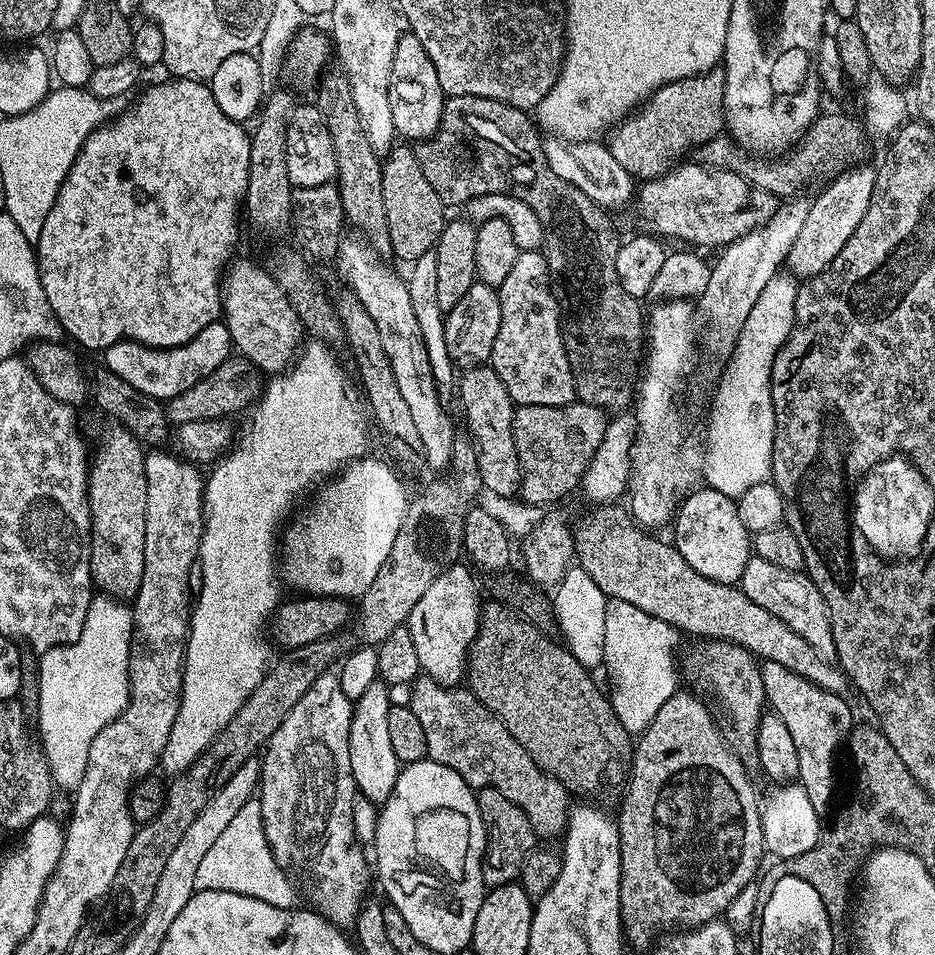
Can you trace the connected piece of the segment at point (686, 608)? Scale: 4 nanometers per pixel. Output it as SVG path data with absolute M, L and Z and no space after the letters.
M610 503L597 507L593 511L596 513L586 517L574 532L579 567L590 574L607 599L628 602L681 633L690 632L694 638L730 640L761 661L778 662L778 666L794 670L794 674L822 686L827 692L839 696L847 693L850 681L843 668L833 666L820 656L802 634L794 634L782 618L770 614L758 602L750 602L739 586L714 582L698 574L675 546L667 548L632 519L627 507L616 507L620 506Z

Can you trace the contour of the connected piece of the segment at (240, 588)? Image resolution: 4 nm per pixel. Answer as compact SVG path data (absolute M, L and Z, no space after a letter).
M308 343L303 345L291 367L273 375L269 379L272 381L263 385L256 403L250 409L252 417L244 433L241 436L239 433L227 455L206 476L202 505L204 532L200 535L198 557L200 593L197 596L195 593L190 608L178 714L174 718L174 726L170 726L170 738L166 738L159 762L159 767L165 768L172 778L185 772L220 737L222 730L230 726L238 710L242 710L244 703L254 694L254 690L258 690L270 671L268 659L272 652L264 637L264 623L273 619L282 603L278 541L296 499L303 492L310 491L319 480L327 481L352 461L365 459L369 455L370 408L364 392L355 379L352 381L348 377L347 370L340 365L339 358L332 353L334 351L328 344Z

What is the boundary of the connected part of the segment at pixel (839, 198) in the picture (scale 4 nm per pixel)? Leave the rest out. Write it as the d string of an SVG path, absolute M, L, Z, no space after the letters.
M857 163L855 166L839 173L835 178L827 181L828 185L817 194L811 201L809 213L806 216L806 222L803 223L802 230L798 233L798 238L790 247L790 252L786 261L786 268L791 275L797 278L807 278L817 276L838 258L838 253L842 251L842 246L850 242L850 234L858 230L858 222L862 222L862 217L866 215L866 209L870 207L870 198L874 194L874 182L876 181L876 168L873 165Z

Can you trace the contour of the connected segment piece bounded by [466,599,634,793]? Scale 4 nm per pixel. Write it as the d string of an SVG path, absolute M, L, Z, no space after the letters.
M489 599L480 609L480 629L468 650L467 687L494 715L500 717L506 730L510 730L539 768L549 772L565 788L573 793L619 789L625 783L630 768L633 737L617 718L611 699L607 695L604 697L599 686L592 681L593 673L580 665L563 643L555 644L548 635L515 608Z

